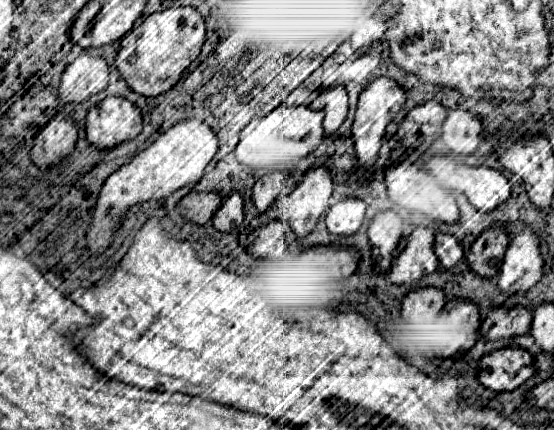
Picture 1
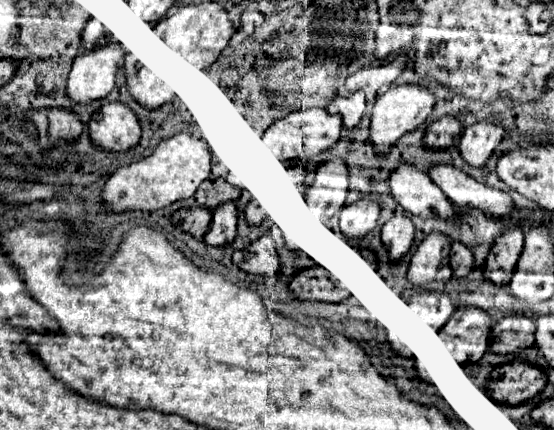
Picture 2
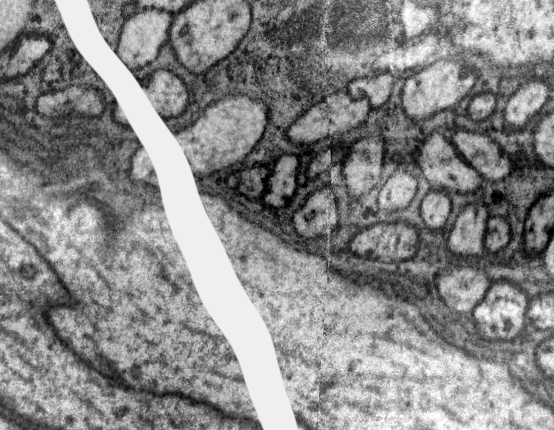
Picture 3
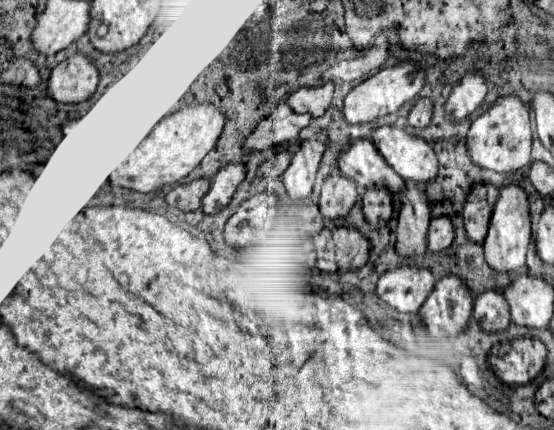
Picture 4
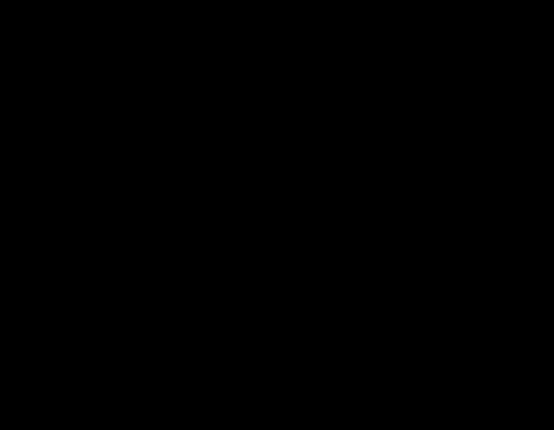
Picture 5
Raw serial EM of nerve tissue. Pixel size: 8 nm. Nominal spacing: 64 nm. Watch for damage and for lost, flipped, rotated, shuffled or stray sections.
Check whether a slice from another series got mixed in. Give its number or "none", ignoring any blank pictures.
none

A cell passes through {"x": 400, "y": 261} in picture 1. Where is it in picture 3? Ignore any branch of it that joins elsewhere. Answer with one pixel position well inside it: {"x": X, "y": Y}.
{"x": 467, "y": 238}

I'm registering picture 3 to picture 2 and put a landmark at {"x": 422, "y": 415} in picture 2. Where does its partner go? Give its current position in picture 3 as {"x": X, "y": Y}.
{"x": 480, "y": 378}

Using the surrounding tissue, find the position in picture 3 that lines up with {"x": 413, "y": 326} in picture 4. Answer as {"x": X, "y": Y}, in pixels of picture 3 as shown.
{"x": 471, "y": 318}

